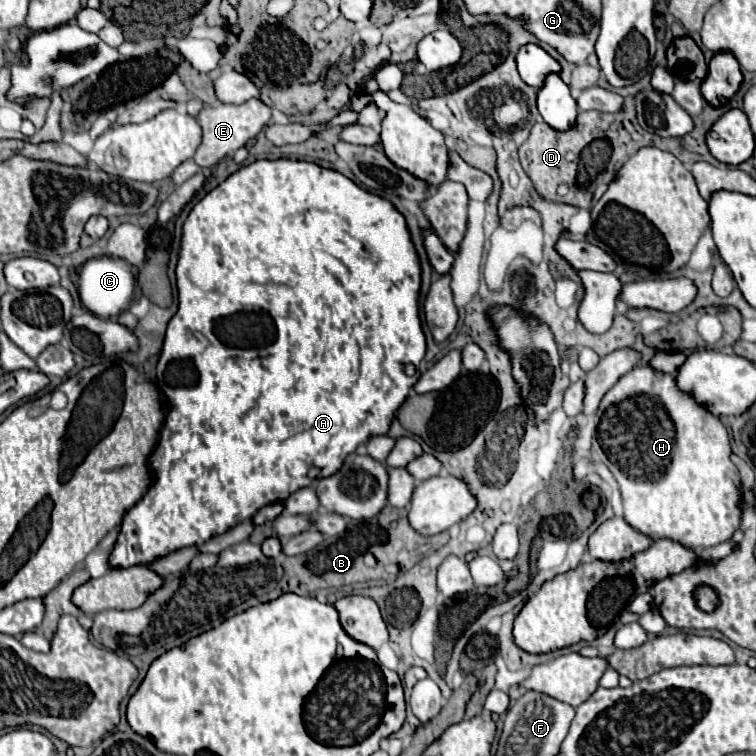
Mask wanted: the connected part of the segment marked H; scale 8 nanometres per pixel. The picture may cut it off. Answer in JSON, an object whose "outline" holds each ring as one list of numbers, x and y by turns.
{"outline":[[649,366,633,368,603,396,595,420,591,446,621,486,629,526,651,540,669,538,691,550,727,542,739,530,743,490,739,470,729,458,729,434,717,416,677,388,673,374,655,372]]}

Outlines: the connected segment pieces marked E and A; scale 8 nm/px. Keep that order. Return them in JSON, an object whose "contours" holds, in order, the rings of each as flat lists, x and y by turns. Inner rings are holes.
{"contours":[[[259,98,247,100,241,106,233,106,233,104,219,104,219,106,205,106,201,108,201,112,197,114,197,120,203,128,203,142,195,152,195,162,201,168,215,168,217,162,221,158,225,158,229,152,235,152,237,148,245,146,247,140,255,138,261,128,269,122,271,118,271,108,265,106]],[[285,158,255,160,213,188,193,206,183,224,175,276,179,308,169,320,155,376,169,406,159,444,149,458,149,470,153,472,155,482,123,518,119,540,109,556,109,562,115,568,149,564,179,548,201,546,209,538,251,518,259,508,271,502,283,502,299,488,311,486,311,470,319,470,317,478,333,476,359,444,365,444,373,436,387,434,395,412,407,398,411,386,419,380,419,370,413,376,407,376,405,366,413,364,417,368,425,356,425,334,419,318,421,266,404,216,388,200,363,190,347,176,313,162]]]}

